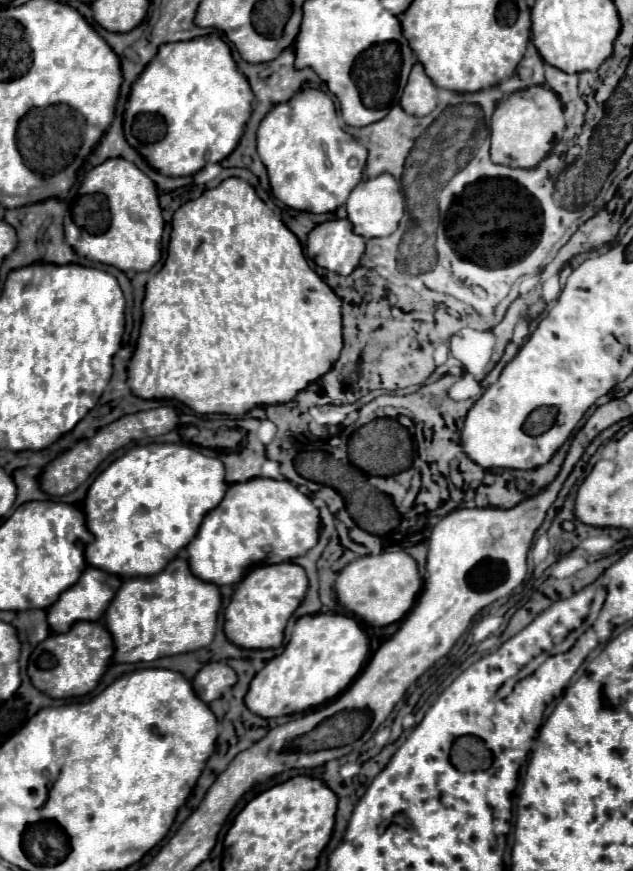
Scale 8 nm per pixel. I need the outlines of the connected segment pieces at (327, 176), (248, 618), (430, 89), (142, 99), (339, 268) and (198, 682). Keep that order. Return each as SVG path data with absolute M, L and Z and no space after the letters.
M306 83L302 87L302 93L282 105L274 105L274 109L262 119L258 129L258 155L268 169L272 195L276 199L280 199L286 207L298 211L323 214L332 213L346 203L350 191L362 179L368 151L352 135L338 127L334 101L316 85Z
M296 563L262 565L252 569L242 583L235 586L230 605L224 611L224 633L242 649L274 649L282 645L288 617L298 609L308 589L306 573Z
M420 63L414 65L408 85L402 93L400 99L400 107L414 117L424 117L430 115L436 107L436 95L438 89L432 85L432 81L428 79L428 75L424 73L424 67Z
M204 35L194 41L160 45L158 55L132 85L124 113L126 141L148 161L152 169L168 177L194 175L208 163L220 163L238 145L252 113L254 93L230 55L230 47L218 35Z
M334 219L310 231L306 251L316 265L338 275L350 275L358 267L364 243L366 239L352 231L348 219Z
M208 663L196 673L192 685L194 685L194 691L198 693L198 697L204 703L210 703L210 701L222 697L224 689L232 687L236 681L238 681L236 673L226 663Z

